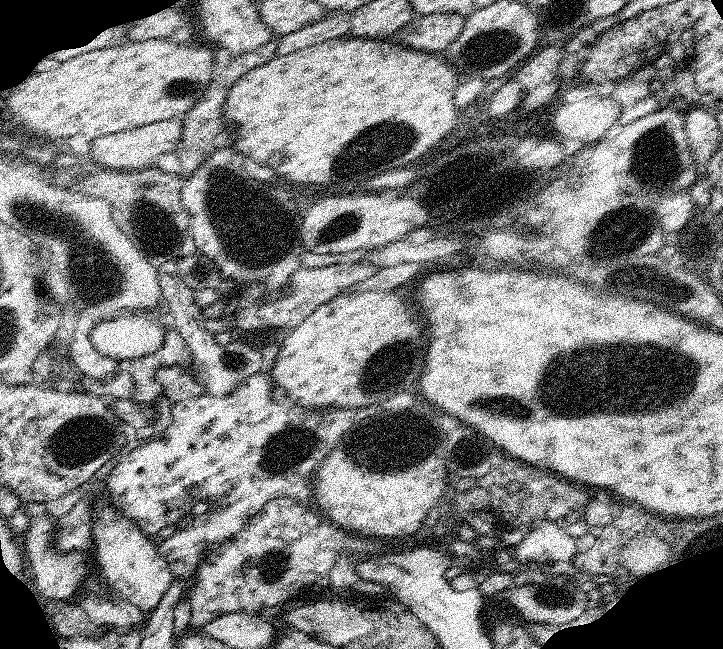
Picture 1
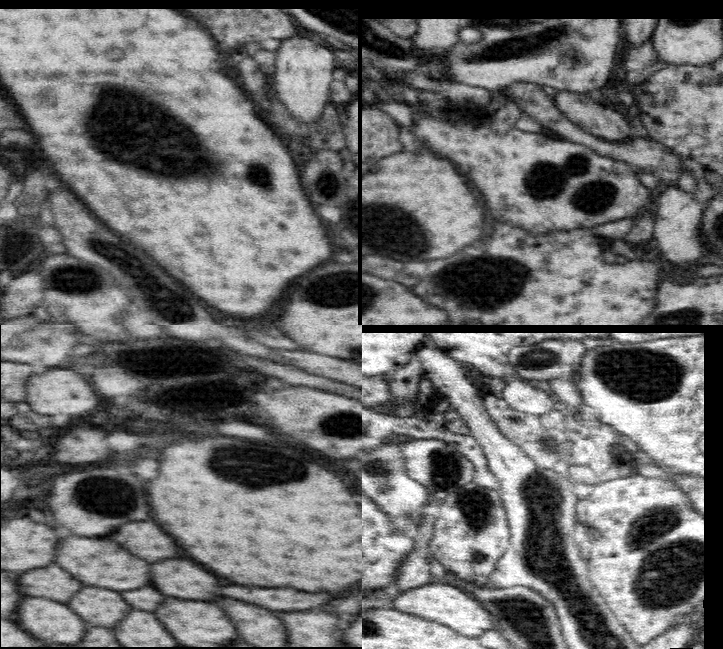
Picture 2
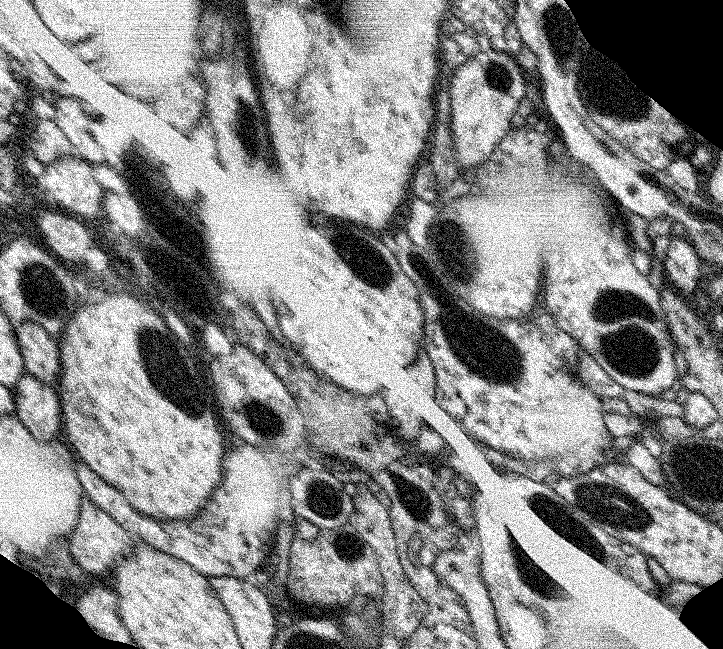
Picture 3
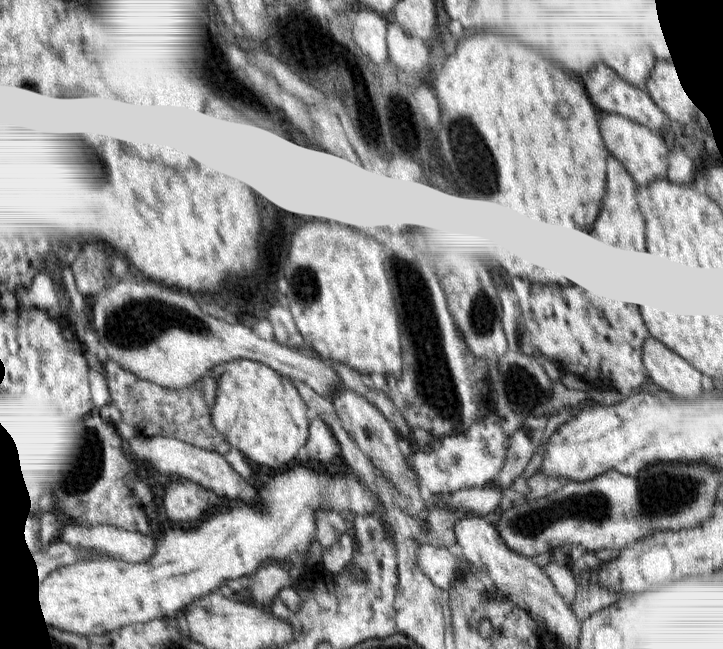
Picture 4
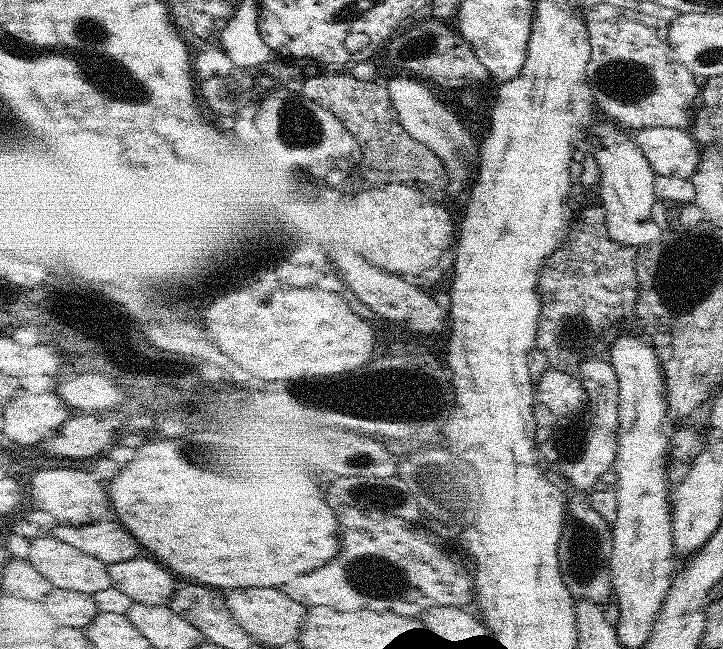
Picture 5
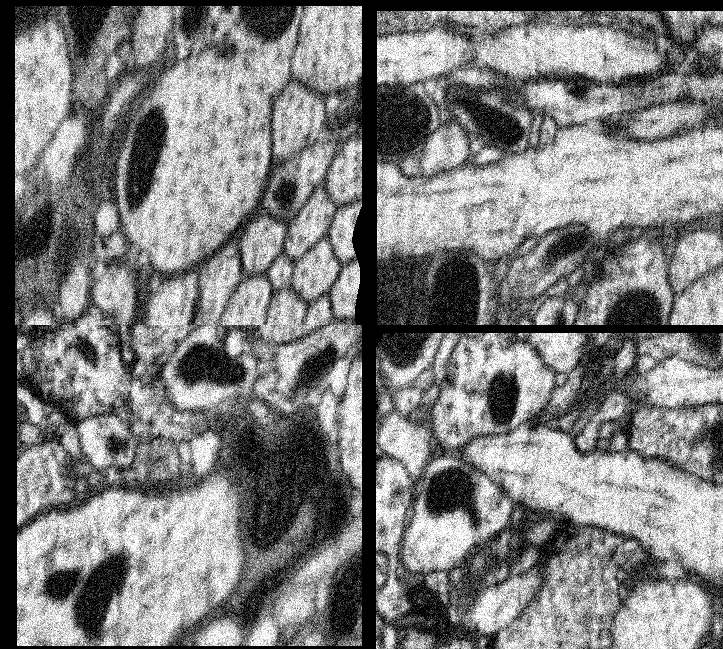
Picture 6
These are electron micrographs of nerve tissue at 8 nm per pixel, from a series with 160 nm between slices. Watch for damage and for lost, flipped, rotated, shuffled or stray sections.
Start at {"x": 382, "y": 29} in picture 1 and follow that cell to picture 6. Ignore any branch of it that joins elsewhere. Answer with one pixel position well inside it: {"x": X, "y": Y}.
{"x": 263, "y": 237}

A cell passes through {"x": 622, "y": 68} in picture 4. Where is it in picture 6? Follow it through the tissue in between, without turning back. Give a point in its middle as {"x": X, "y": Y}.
{"x": 304, "y": 231}

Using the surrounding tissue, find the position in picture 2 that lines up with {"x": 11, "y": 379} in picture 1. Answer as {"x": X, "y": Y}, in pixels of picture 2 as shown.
{"x": 672, "y": 462}

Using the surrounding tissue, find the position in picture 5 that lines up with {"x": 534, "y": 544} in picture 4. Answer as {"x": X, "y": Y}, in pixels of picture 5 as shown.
{"x": 591, "y": 458}

